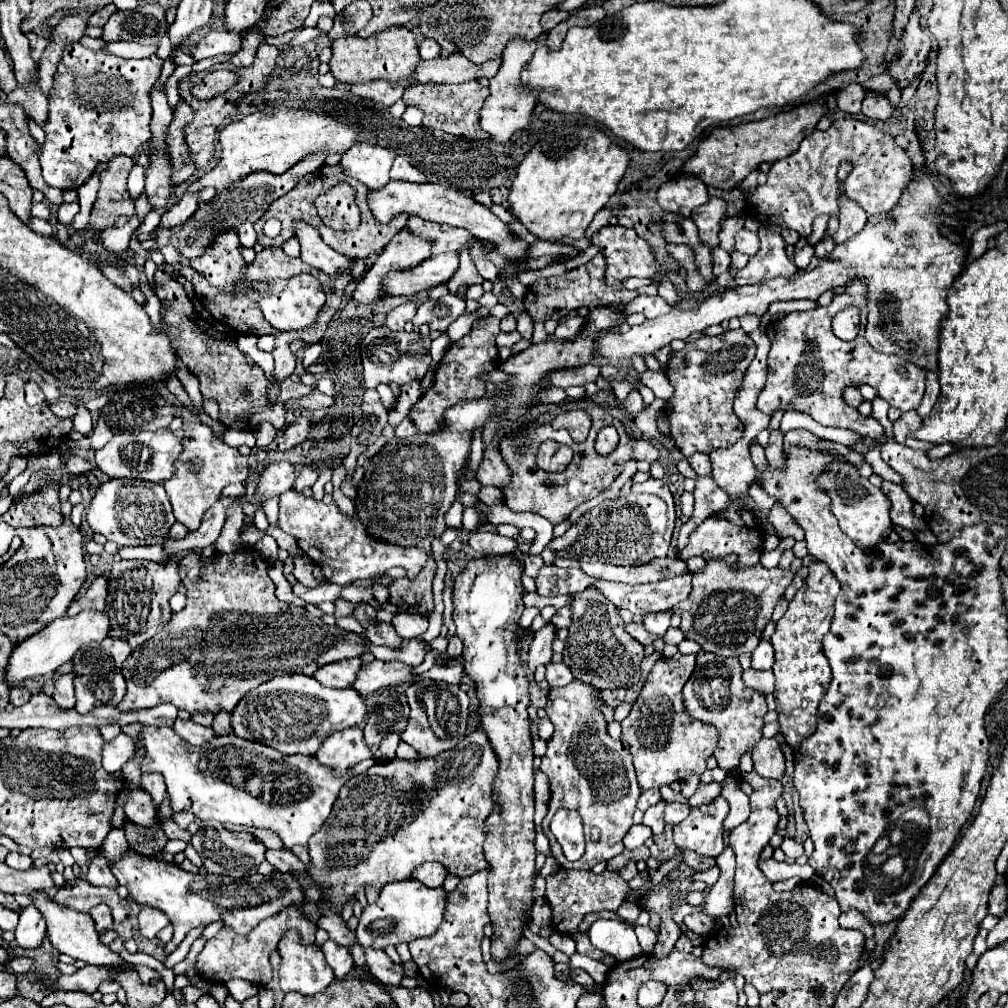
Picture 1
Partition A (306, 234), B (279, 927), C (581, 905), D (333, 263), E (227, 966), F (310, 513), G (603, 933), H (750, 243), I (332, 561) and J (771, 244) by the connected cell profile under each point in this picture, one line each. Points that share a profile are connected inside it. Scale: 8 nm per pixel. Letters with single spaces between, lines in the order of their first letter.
A D
B E
C
F I
G
H
J

